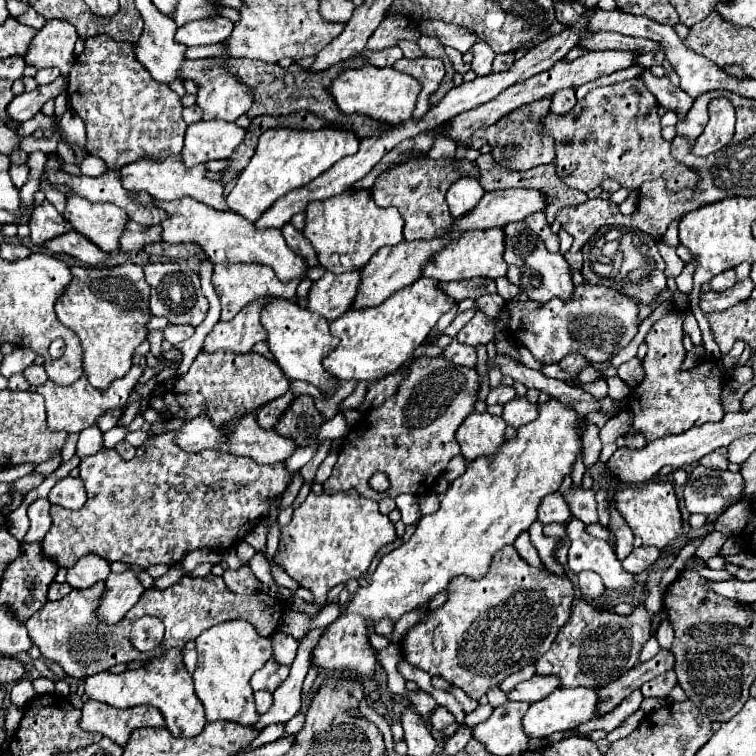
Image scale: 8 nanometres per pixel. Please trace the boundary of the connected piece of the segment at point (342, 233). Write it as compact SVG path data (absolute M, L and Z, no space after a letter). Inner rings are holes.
M346 189L340 195L334 195L324 201L310 201L306 207L306 227L304 237L312 243L318 263L326 269L332 269L328 263L328 257L332 253L340 253L340 265L344 271L350 271L354 267L362 269L370 257L384 245L398 245L404 235L404 219L398 213L396 207L378 207L372 201L370 193L364 193L362 189Z

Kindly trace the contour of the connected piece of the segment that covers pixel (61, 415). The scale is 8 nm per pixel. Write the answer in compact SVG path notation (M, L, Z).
M132 367L126 377L112 381L106 393L98 393L98 389L94 389L86 381L86 377L78 379L74 385L68 385L68 387L60 387L54 381L48 379L44 385L40 385L36 389L46 399L46 419L48 419L48 427L52 431L66 431L66 433L80 433L80 431L84 431L88 427L96 427L98 425L98 419L106 411L120 409L128 401L128 395L130 395L130 391L136 385L136 381L138 381L140 375L142 375L142 369L140 367Z

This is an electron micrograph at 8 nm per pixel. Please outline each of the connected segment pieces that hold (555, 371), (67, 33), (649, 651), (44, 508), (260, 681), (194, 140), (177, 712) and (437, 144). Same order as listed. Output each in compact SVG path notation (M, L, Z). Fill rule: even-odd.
M557 363L550 364L550 365L544 365L544 367L542 367L542 369L540 369L540 371L542 371L542 373L544 373L544 375L546 375L546 377L562 379L562 381L564 381L564 379L576 378L576 377L578 377L578 375L581 372L581 371L578 371L578 373L574 373L574 375L572 375L568 372L562 371L562 369L560 369L560 367L558 367Z
M52 19L36 33L26 55L26 63L36 69L56 67L64 77L68 77L74 63L74 43L78 41L76 27L66 21Z
M652 635L652 639L642 647L642 653L640 653L640 663L644 663L644 661L648 661L648 659L652 659L656 653L660 651L660 645L658 645L658 639L656 639L656 635Z
M36 499L30 507L28 507L28 519L30 519L30 529L24 535L22 543L40 543L44 539L44 535L50 529L50 501L48 499Z
M270 657L266 661L266 665L252 675L252 679L250 679L252 689L254 691L264 689L264 691L270 691L272 693L288 677L288 671L290 671L288 665L282 665L282 671L278 671L278 669L280 669L280 663L274 661L274 657Z
M198 121L188 125L182 159L188 167L212 159L228 159L244 139L246 129L224 121Z
M168 649L164 655L146 661L144 667L134 671L96 673L84 679L84 687L88 699L102 701L118 709L128 709L136 705L156 707L164 715L166 727L174 737L196 737L206 725L204 705L200 705L200 699L194 693L192 675L186 671L182 649Z
M437 135L431 150L428 152L428 157L434 160L453 159L455 157L456 145L456 142L453 140Z

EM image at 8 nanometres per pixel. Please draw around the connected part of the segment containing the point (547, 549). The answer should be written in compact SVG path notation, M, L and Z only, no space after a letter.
M535 521L534 525L528 529L530 537L532 537L532 543L536 543L536 549L538 549L538 555L540 559L544 561L544 565L550 567L550 571L556 571L556 573L566 573L562 565L554 563L554 547L556 547L556 541L558 537L546 537L542 533L542 523L540 521Z

